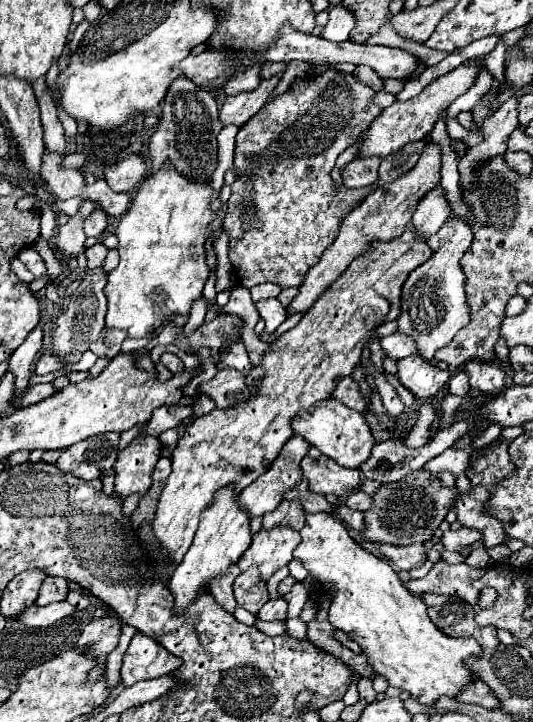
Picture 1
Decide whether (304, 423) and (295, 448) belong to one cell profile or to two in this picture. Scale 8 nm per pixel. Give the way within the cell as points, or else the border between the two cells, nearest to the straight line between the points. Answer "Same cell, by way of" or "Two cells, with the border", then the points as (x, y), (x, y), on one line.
Two cells, with the border (294, 435), (305, 437), (306, 441), (308, 441), (308, 443), (310, 443), (311, 446)

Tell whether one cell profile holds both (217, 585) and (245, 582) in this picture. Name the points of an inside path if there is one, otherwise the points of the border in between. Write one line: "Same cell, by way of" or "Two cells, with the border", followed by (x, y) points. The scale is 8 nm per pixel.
Two cells, with the border (237, 606), (233, 584), (236, 577), (243, 572)

